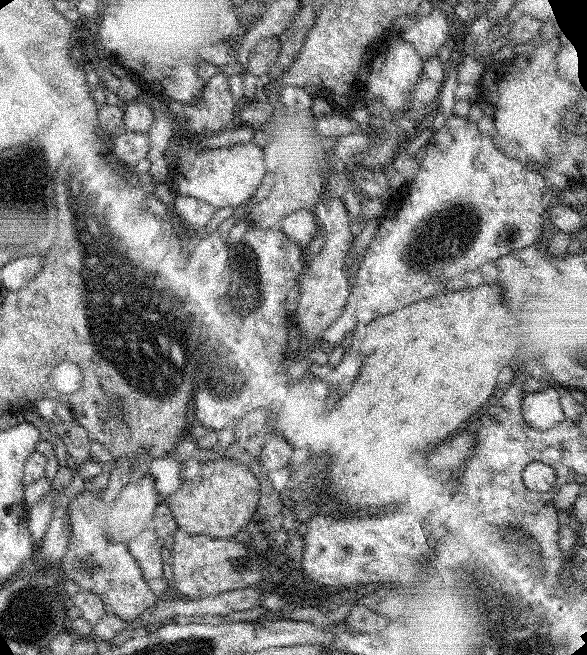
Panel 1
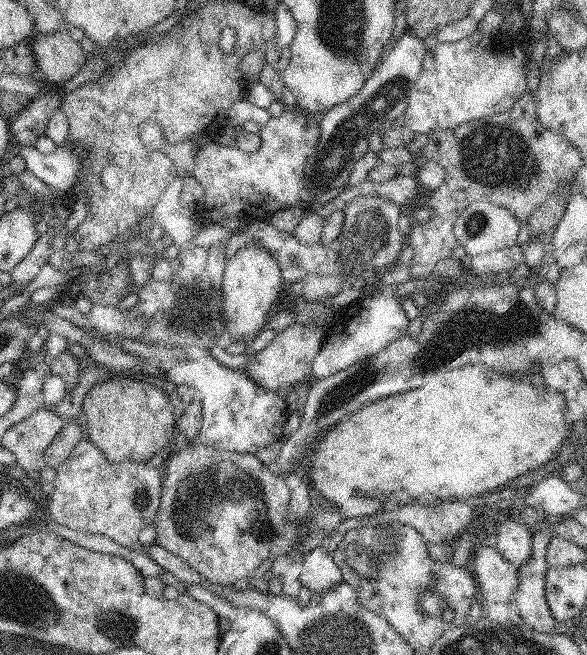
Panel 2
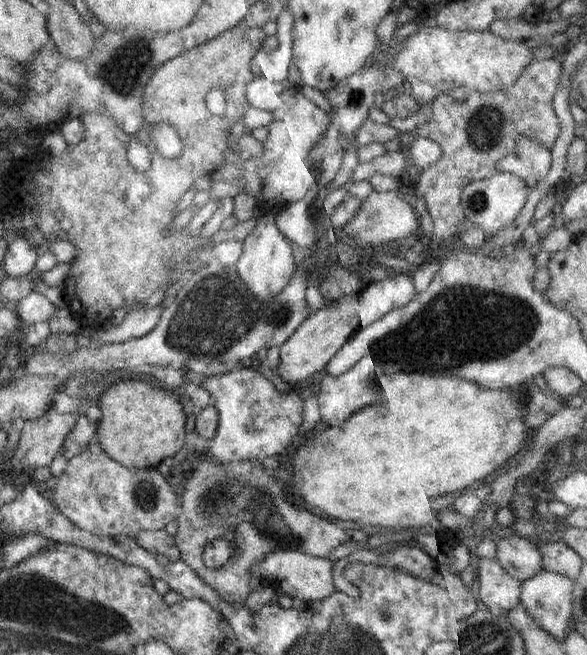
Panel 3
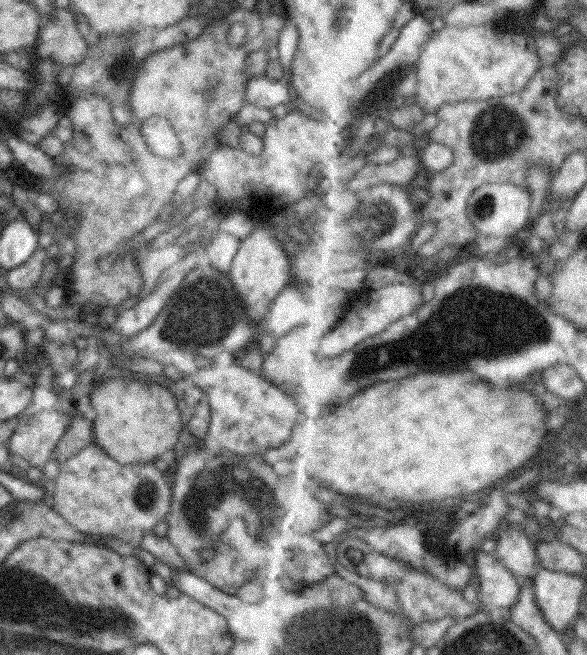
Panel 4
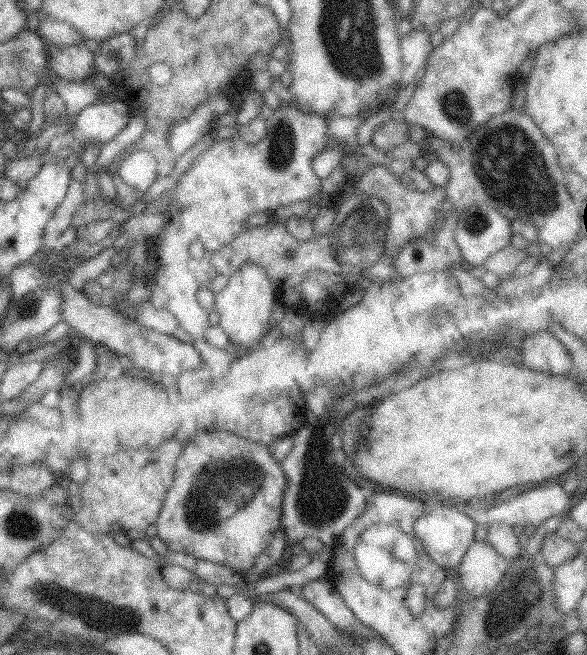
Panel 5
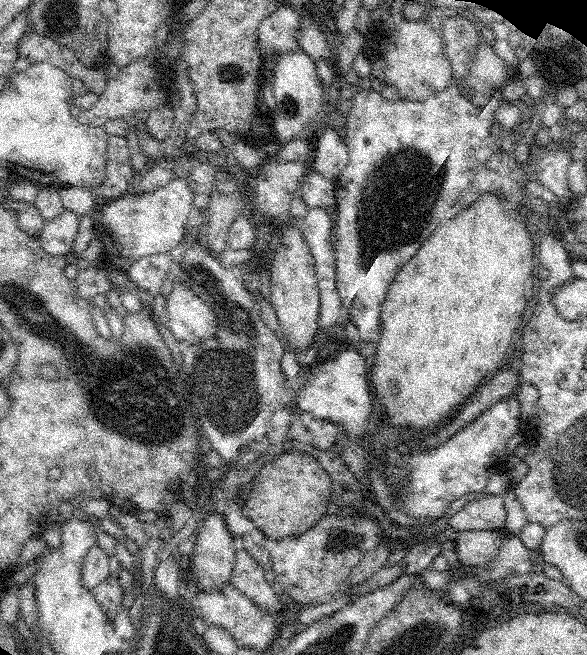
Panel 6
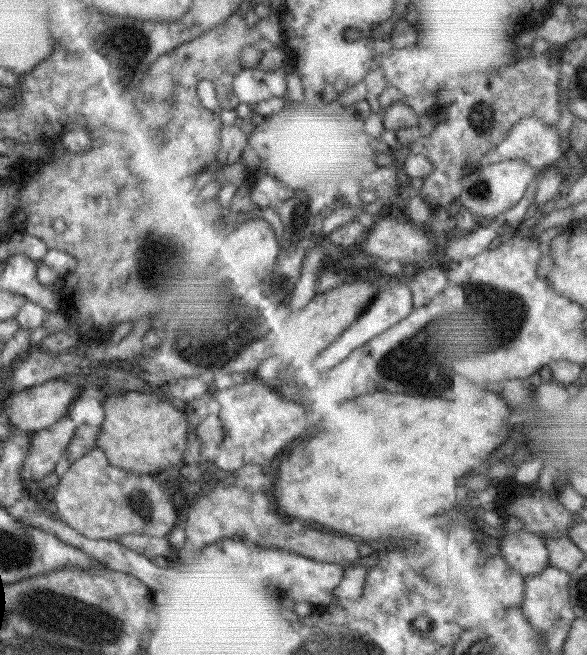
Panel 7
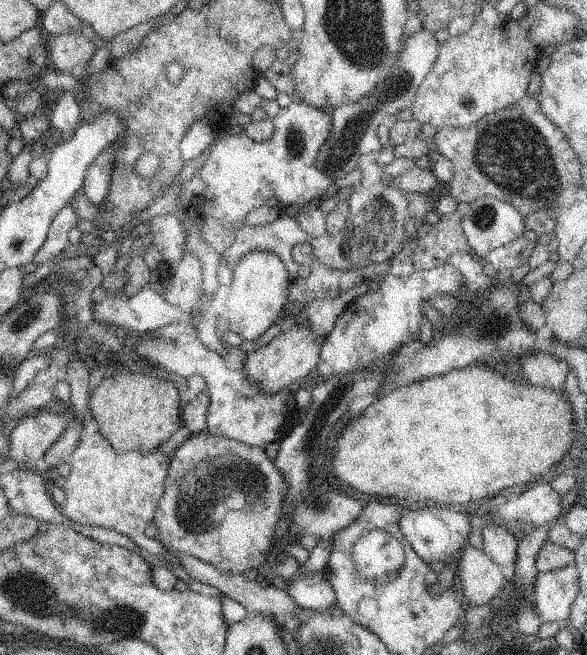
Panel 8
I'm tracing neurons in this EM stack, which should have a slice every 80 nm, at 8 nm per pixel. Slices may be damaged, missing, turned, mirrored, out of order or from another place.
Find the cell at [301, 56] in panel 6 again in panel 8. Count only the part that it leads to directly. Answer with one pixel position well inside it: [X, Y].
[491, 223]

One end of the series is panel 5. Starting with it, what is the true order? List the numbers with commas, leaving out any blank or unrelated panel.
5, 8, 2, 4, 3, 7, 6, 1

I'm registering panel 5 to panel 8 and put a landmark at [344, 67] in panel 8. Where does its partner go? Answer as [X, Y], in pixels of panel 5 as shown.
[334, 69]

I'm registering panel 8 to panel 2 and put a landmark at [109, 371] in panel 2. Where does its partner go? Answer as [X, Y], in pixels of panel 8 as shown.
[117, 363]

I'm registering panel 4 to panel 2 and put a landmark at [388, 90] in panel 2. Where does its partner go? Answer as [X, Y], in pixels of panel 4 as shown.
[398, 73]

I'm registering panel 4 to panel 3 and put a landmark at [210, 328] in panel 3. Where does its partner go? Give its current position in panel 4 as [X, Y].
[204, 325]

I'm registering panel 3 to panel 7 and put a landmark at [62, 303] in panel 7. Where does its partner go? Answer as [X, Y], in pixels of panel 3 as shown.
[61, 293]

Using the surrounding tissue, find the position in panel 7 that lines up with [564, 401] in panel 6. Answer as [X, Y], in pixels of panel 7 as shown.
[370, 617]

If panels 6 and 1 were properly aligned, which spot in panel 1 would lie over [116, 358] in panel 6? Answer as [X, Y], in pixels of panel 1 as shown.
[141, 289]

